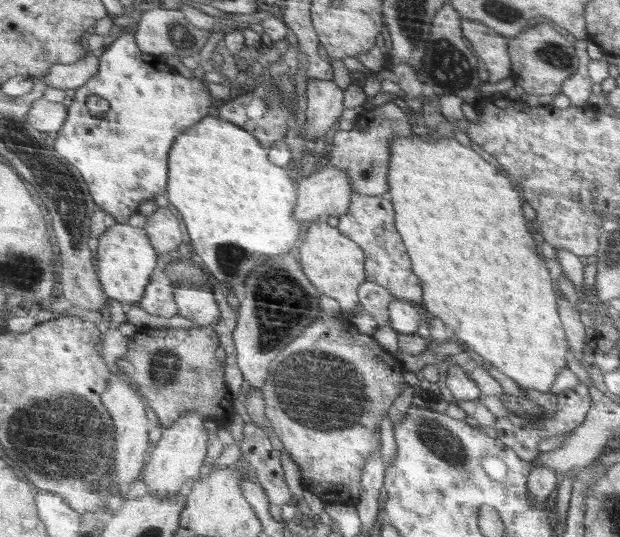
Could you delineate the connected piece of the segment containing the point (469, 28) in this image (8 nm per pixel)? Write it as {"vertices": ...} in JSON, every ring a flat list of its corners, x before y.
{"vertices":[[462,20,466,38,473,44,474,52,482,57,489,72,489,82,494,84,512,75,512,58,509,56,508,39,492,28,486,28,479,22]]}

